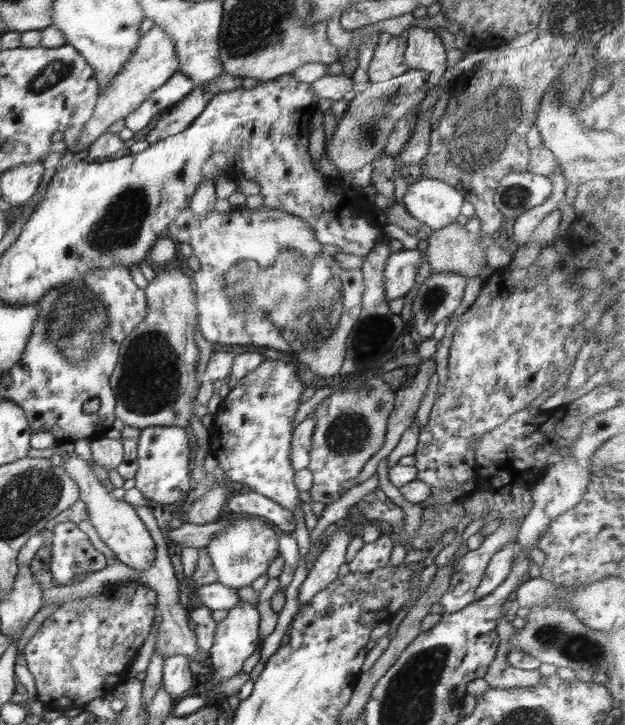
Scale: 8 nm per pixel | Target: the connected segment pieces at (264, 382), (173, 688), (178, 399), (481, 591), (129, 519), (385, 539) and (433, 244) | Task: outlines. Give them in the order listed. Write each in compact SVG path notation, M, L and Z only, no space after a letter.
M265 360L258 368L238 379L225 399L221 400L214 414L213 425L209 430L209 452L217 457L219 467L232 482L241 482L250 490L259 492L293 512L296 504L301 504L294 477L295 470L290 460L292 433L294 433L294 414L300 406L304 392L304 381L300 380L297 368L284 360Z
M183 655L170 656L164 661L162 685L174 703L191 695L196 688L196 676L190 671L190 663L190 659Z
M166 267L155 269L154 279L146 286L145 296L148 305L146 318L144 318L144 320L122 341L119 348L119 359L110 380L110 386L116 395L115 415L117 418L120 418L125 425L138 427L140 430L149 426L175 426L180 428L190 426L189 418L194 414L193 407L197 407L197 402L195 402L194 404L196 405L194 405L192 398L197 396L197 390L199 389L199 387L197 387L199 385L196 379L196 368L198 368L198 360L200 360L200 350L194 339L196 330L199 330L199 312L196 310L196 292L194 292L194 288L192 278L184 273L181 267L168 268L168 270L166 270Z
M510 541L498 552L494 553L484 571L483 579L480 581L479 586L476 587L475 600L488 596L506 580L506 577L510 574L510 564L512 564L512 558L514 558L517 548L517 541Z
M76 453L69 454L68 458L62 461L62 467L79 486L79 499L87 506L92 526L117 556L118 561L131 566L134 570L148 570L156 560L156 543L142 519L136 514L135 508L108 492L93 471L93 466Z
M384 534L372 543L364 543L354 559L348 563L349 572L372 572L390 563L390 554L395 543L394 536Z
M458 223L450 224L445 228L433 231L428 238L427 255L431 272L453 272L470 278L480 278L482 267L487 264L482 246L477 243L477 237L473 237L465 230L465 226Z

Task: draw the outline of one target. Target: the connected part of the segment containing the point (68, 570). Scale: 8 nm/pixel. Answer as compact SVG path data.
M53 523L50 528L52 529L52 551L50 572L55 586L64 586L65 584L74 583L72 578L82 574L82 572L94 572L102 570L108 560L106 556L96 550L92 545L88 535L84 533L77 524L74 523Z

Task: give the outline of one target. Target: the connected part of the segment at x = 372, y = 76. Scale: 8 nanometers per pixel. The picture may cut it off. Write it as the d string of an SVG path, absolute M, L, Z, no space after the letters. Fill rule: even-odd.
M410 27L404 29L400 36L391 35L385 31L380 33L378 45L366 72L371 83L403 75L409 69L405 59L409 32Z

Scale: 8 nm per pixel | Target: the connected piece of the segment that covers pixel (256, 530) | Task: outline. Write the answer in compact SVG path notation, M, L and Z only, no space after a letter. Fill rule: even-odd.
M233 514L228 516L231 522L208 544L206 550L217 572L217 581L224 586L238 589L249 586L260 576L264 576L269 566L280 556L278 531L267 521L257 517L245 517Z

